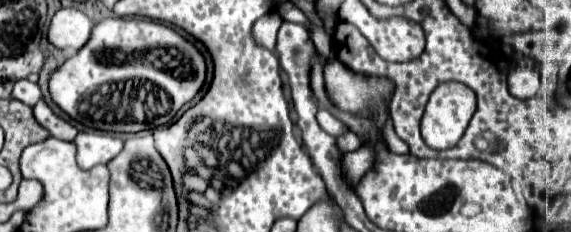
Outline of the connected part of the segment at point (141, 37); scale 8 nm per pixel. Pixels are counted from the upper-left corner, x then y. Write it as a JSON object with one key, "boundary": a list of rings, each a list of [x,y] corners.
{"boundary":[[[124,16],[106,18],[94,26],[90,40],[80,48],[80,52],[68,58],[52,74],[50,94],[52,100],[66,114],[70,114],[88,128],[106,132],[142,132],[172,122],[176,118],[176,112],[186,108],[192,98],[202,90],[204,82],[206,60],[192,42],[188,42],[182,34],[166,24],[138,16]]]}

